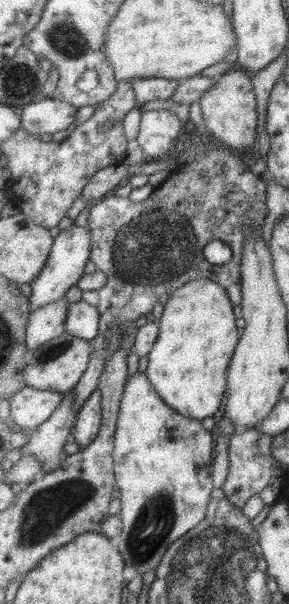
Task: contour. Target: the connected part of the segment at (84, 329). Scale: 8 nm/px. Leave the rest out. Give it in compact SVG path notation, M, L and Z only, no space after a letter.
M66 302L63 326L65 333L91 343L97 337L99 313L88 302Z

